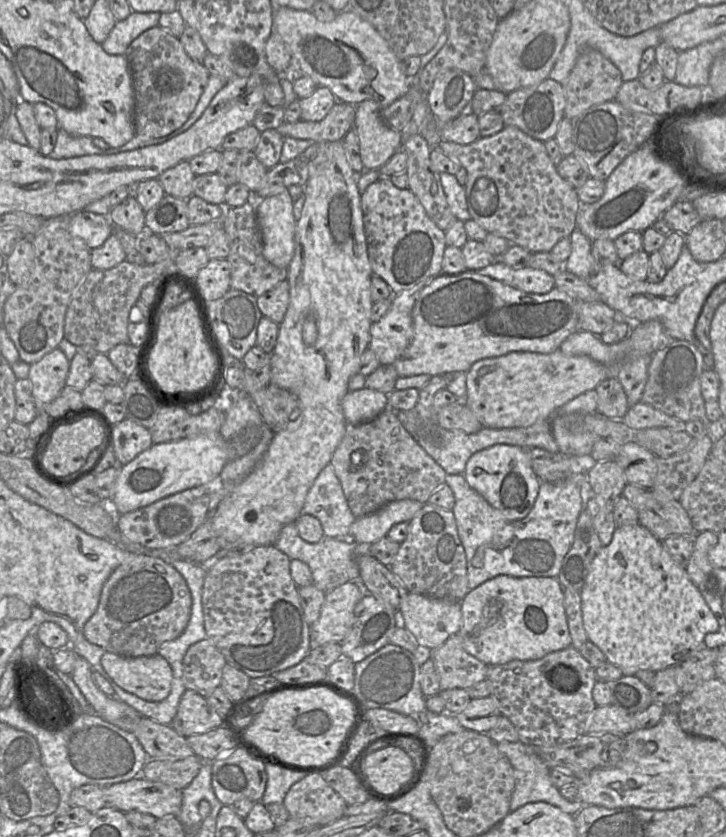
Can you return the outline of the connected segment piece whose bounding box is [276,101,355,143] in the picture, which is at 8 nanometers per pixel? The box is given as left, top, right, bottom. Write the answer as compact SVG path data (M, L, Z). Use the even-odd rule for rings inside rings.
M337 101L321 121L283 122L276 130L283 137L311 140L314 143L341 141L353 128L355 106Z

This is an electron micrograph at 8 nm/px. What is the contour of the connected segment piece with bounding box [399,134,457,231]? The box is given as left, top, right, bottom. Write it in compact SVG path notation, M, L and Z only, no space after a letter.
M420 134L411 135L399 149L407 154L405 173L408 189L417 197L429 218L439 229L446 231L457 219L447 203L441 186L440 172L430 160L433 147Z

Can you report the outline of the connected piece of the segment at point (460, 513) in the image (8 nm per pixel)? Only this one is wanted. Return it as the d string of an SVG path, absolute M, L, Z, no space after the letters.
M587 473L572 474L562 482L541 482L529 514L521 520L509 521L472 489L463 475L447 474L445 484L451 488L455 498L452 512L455 516L459 538L465 550L470 590L498 575L557 577L563 559L573 543L578 516L585 508L587 501L595 495L589 484Z

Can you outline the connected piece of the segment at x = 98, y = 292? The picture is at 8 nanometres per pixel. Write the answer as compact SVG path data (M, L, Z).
M170 249L169 255L154 264L137 265L127 260L108 270L92 269L75 288L68 305L64 339L79 347L92 346L98 353L107 354L121 343L129 343L129 314L136 304L141 291L147 285L158 283L158 278L168 268L175 265L176 252Z

